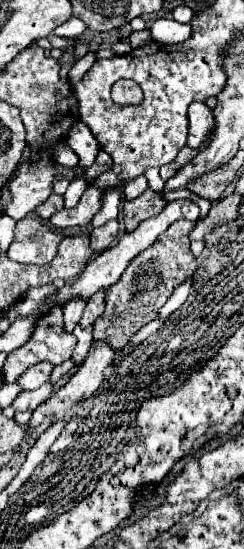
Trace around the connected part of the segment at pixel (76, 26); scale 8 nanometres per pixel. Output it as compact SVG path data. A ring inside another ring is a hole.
M73 16L69 22L65 22L63 26L55 28L55 34L57 34L59 38L73 40L73 38L79 38L79 36L81 36L85 30L87 30L85 22L81 22L81 18L75 18L75 16Z

